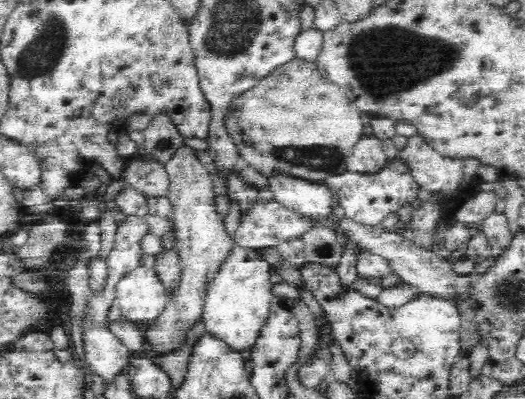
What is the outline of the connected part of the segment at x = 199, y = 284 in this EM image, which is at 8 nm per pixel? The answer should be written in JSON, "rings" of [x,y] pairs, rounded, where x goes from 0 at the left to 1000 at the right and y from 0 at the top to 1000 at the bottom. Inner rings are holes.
{"rings":[[[350,346],[330,376],[330,383],[324,383],[322,398],[316,398],[312,409],[312,421],[320,434],[324,454],[318,496],[333,516],[333,529],[330,529],[328,541],[330,579],[335,589],[337,632],[345,652],[345,667],[349,667],[349,704],[345,704],[347,719],[341,742],[333,752],[322,754],[322,764],[309,787],[309,794],[301,797],[301,805],[291,810],[291,817],[276,835],[284,872],[293,877],[291,890],[310,890],[314,882],[318,885],[345,870],[345,860],[352,850],[352,837],[385,794],[394,704],[406,694],[406,687],[425,654],[429,637],[436,629],[438,614],[444,612],[444,596],[430,584],[425,554],[419,554],[417,541],[408,531],[408,489],[400,419],[383,409],[379,393],[375,393],[375,373],[368,373],[360,358],[352,358]]]}

